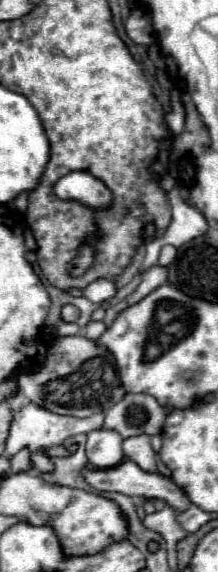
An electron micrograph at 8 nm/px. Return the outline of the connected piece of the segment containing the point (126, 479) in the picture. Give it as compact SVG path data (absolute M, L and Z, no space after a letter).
M123 461L113 469L87 469L85 481L97 491L117 491L129 497L161 499L175 511L189 509L189 497L169 477L143 471L133 461Z

